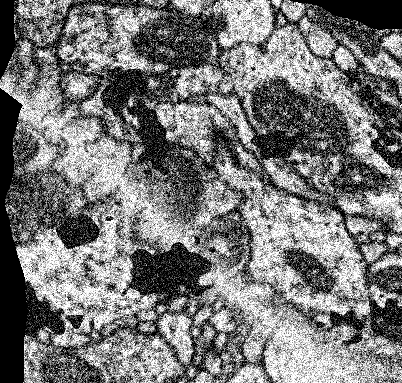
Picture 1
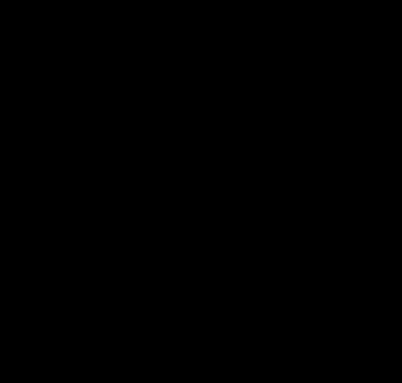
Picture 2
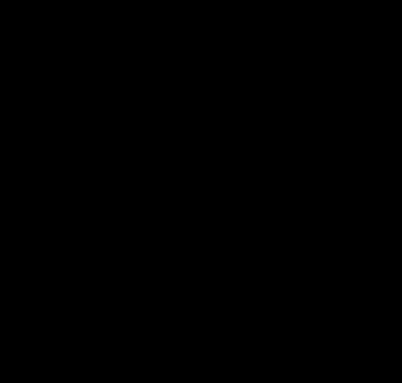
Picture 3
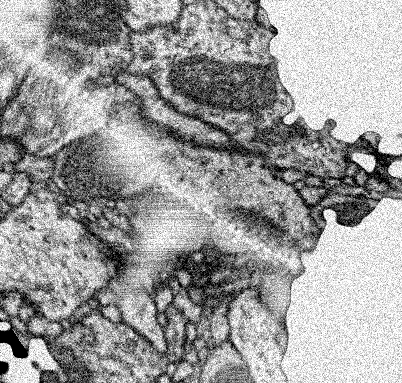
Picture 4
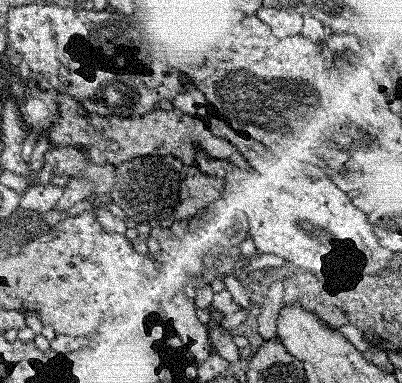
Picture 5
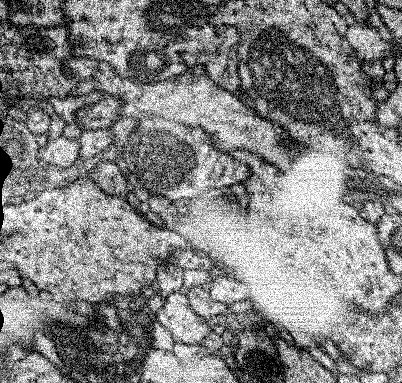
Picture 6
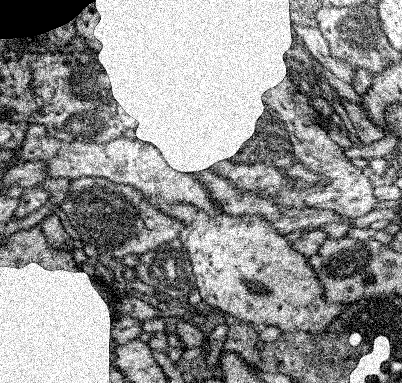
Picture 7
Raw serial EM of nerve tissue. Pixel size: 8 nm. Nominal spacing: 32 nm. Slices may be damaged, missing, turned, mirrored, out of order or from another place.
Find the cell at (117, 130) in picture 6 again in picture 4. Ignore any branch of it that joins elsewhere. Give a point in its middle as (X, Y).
(42, 168)

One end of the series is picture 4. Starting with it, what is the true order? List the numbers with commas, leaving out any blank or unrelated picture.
4, 1, 5, 7, 6

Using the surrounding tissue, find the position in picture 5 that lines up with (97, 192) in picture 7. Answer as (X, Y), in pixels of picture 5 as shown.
(145, 170)

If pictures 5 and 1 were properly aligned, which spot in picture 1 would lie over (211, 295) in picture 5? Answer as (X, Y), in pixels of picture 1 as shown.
(209, 316)

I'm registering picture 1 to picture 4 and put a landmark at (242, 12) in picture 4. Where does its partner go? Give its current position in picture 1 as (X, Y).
(320, 49)

